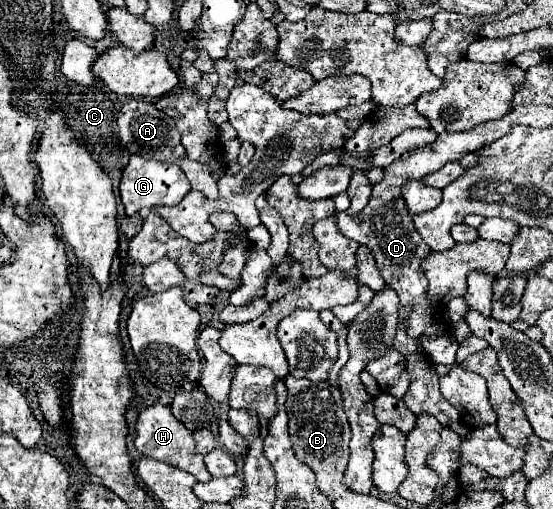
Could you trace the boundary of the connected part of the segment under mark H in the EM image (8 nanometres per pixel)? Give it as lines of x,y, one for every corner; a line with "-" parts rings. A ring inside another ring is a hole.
150,405
144,411
140,411
136,421
136,449
140,455
164,461
168,465
174,465
182,471
192,473
198,481
210,481
212,475
206,471
206,465
202,461
202,455
196,451
196,443
192,439
192,431
188,431
170,411
166,405

